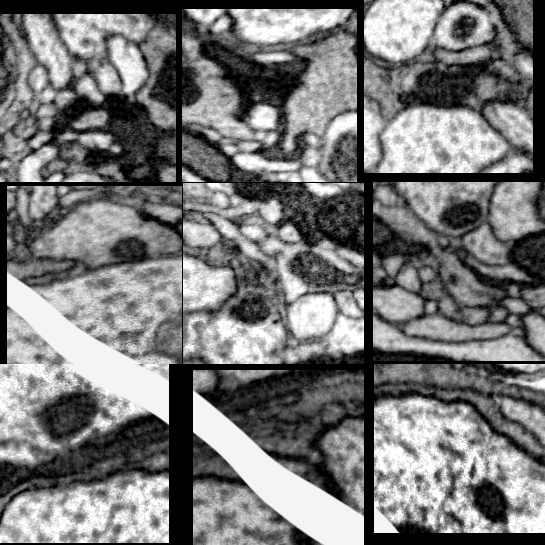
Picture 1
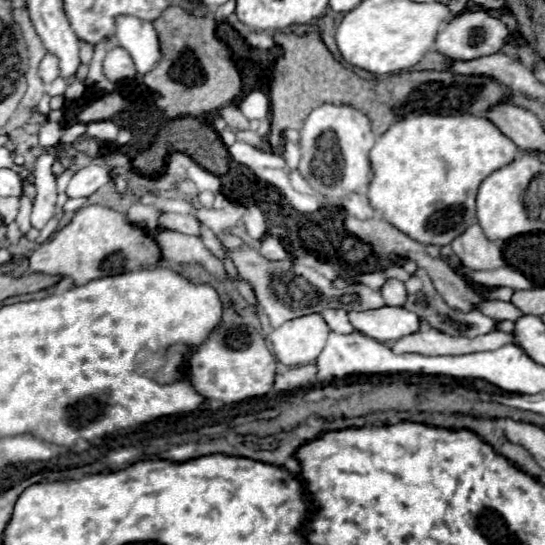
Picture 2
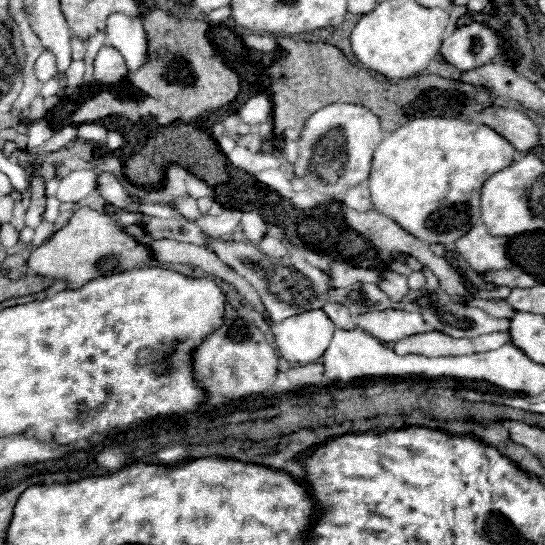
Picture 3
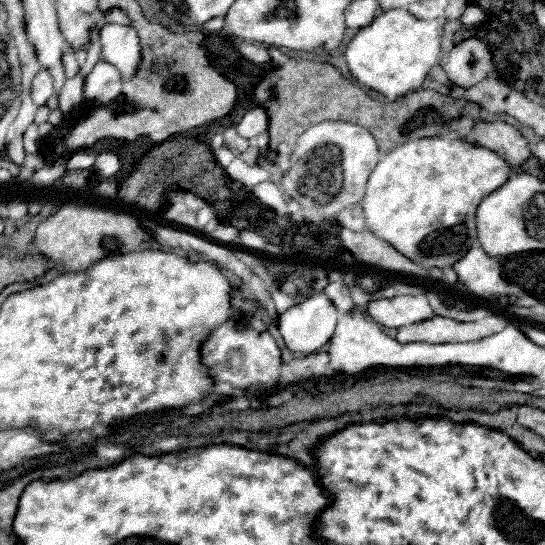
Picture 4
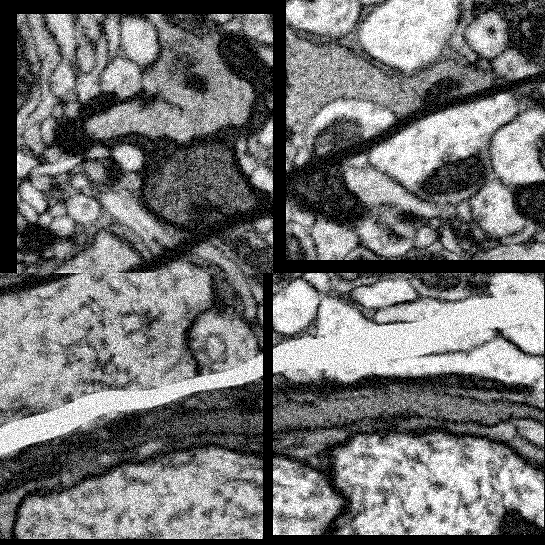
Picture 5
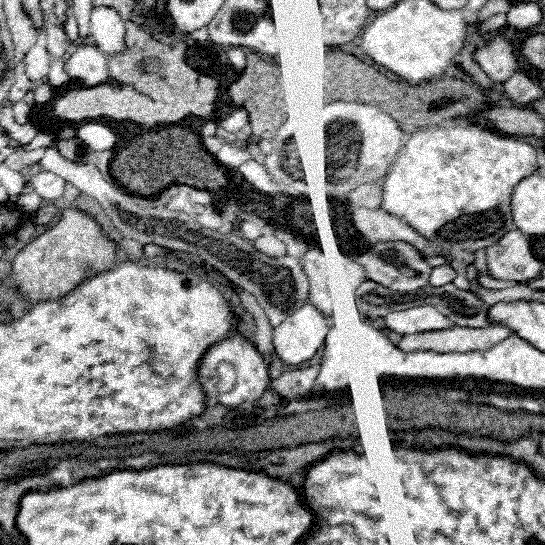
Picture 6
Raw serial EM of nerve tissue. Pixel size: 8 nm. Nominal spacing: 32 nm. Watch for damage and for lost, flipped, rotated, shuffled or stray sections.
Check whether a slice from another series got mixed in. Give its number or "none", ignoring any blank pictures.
none

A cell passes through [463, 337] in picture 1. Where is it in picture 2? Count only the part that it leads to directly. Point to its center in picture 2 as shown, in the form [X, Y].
[428, 342]

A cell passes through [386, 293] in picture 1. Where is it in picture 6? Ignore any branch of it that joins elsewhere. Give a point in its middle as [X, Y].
[424, 318]

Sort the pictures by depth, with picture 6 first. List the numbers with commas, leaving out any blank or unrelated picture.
6, 5, 4, 3, 2, 1

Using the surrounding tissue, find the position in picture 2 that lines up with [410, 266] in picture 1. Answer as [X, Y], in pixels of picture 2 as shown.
[396, 280]

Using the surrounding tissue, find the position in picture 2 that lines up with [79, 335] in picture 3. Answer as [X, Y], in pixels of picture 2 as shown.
[77, 338]

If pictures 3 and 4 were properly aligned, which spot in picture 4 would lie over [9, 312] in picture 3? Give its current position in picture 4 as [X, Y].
[13, 295]

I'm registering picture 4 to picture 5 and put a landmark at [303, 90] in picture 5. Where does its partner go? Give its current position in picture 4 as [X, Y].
[288, 111]

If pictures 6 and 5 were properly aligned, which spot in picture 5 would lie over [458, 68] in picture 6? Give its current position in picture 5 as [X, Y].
[451, 51]

